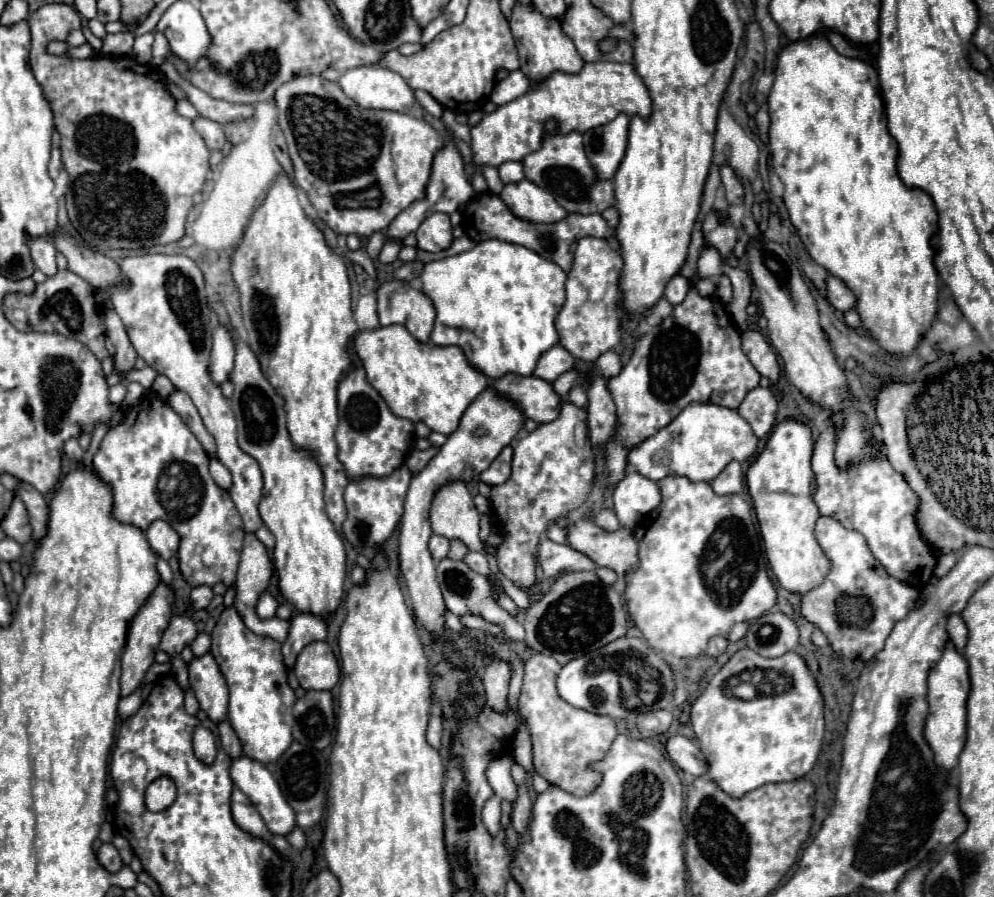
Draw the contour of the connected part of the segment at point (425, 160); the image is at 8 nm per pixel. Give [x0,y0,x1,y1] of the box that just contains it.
[273,75,445,237]

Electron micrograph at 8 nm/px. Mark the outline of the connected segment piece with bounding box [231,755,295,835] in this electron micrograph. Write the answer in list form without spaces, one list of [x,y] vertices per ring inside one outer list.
[[[247,755],[243,757],[237,757],[233,763],[231,763],[231,779],[233,783],[251,799],[251,803],[257,807],[259,815],[263,817],[267,829],[275,835],[287,835],[293,827],[295,827],[295,811],[287,805],[281,789],[279,789],[279,783],[273,779],[271,771],[261,763],[261,761],[255,761]]]

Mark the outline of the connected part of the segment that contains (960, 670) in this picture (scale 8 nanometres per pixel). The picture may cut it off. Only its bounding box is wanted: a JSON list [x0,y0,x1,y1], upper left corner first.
[925,641,971,771]

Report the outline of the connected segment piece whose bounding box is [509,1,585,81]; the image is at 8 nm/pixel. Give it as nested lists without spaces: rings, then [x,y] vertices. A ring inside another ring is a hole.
[[[517,1],[511,17],[509,17],[509,27],[511,33],[515,37],[517,43],[517,51],[519,51],[519,61],[521,61],[521,71],[531,79],[543,79],[553,71],[565,71],[565,73],[579,73],[583,67],[583,59],[575,49],[575,43],[563,33],[561,29],[561,21],[559,19],[551,19],[541,15],[533,3],[521,3]]]

